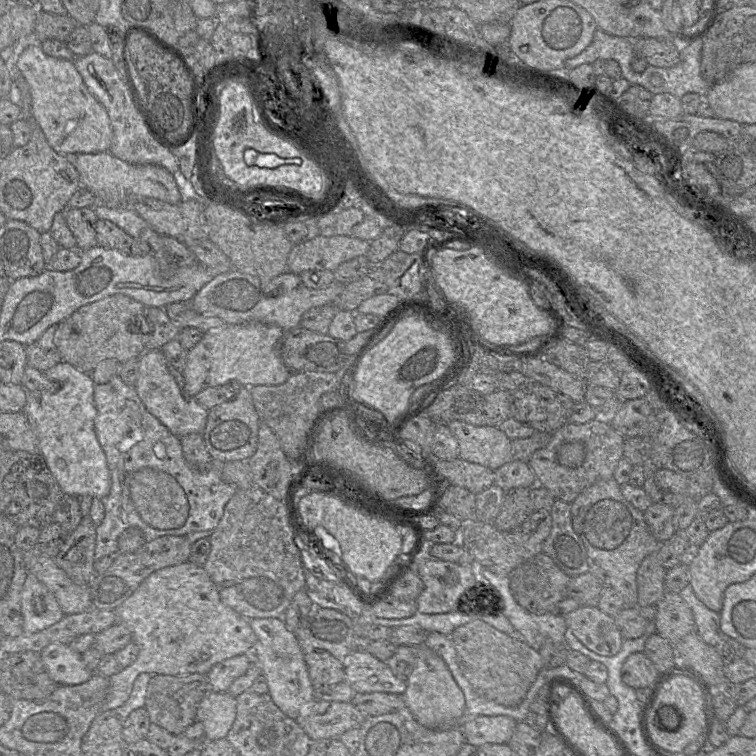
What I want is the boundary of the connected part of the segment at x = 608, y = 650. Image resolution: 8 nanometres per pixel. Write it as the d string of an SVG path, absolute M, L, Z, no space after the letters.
M580 606L564 616L574 636L590 651L605 657L619 653L624 642L614 617L597 607Z

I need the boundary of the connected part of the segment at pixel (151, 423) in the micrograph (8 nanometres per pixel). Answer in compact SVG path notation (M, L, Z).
M120 376L113 377L109 382L95 385L94 403L97 410L95 419L95 432L97 440L103 449L107 465L111 476L111 488L109 494L100 499L104 506L104 518L100 525L96 527L96 547L94 552L94 561L105 556L115 556L118 553L118 538L124 530L130 527L136 527L142 530L146 542L150 542L162 536L186 536L192 532L214 531L220 519L224 514L224 508L227 502L238 490L235 485L228 484L220 477L220 464L214 462L210 469L199 470L187 463L184 458L180 438L173 435L156 417L148 412L143 402L139 398L134 386L128 386Z

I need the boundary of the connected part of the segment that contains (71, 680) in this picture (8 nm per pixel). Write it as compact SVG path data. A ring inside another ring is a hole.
M52 643L40 653L48 676L58 685L77 685L86 682L93 675L81 658L68 645Z

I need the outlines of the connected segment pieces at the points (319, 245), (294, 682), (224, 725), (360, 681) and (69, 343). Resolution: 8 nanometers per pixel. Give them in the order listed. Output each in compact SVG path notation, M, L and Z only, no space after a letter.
M318 235L293 246L287 270L298 275L307 270L334 271L343 262L366 255L369 246L370 241L352 236Z
M254 618L249 620L249 623L256 635L252 657L267 679L268 693L273 702L285 715L296 720L300 716L301 709L316 699L314 687L308 673L308 667L298 640L295 634L286 627L283 618Z
M209 691L198 705L196 720L204 727L207 741L225 738L236 718L236 697L228 692Z
M368 651L351 652L345 659L345 681L356 693L384 692L403 695L407 682L398 678L387 665Z
M123 294L108 296L80 307L56 326L54 343L62 361L71 364L82 372L91 374L96 366L104 360L114 359L120 363L125 363L130 359L139 358L146 351L146 345L150 341L150 333L140 332L139 323L141 321L135 319L137 317L147 319L147 308L142 303Z

